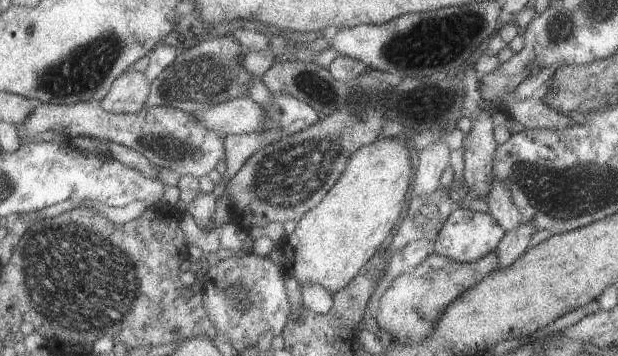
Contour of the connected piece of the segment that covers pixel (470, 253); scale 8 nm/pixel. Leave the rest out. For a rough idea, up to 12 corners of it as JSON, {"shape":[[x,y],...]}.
{"shape":[[458,207],[434,252],[472,263],[505,234],[489,213]]}

